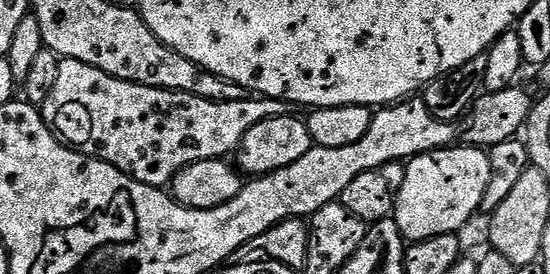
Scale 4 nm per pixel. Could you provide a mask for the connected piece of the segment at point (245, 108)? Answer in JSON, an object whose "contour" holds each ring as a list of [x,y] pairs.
{"contour":[[[76,58],[60,61],[57,84],[53,84],[49,100],[45,100],[41,107],[44,122],[54,130],[60,142],[72,150],[88,154],[90,158],[100,158],[102,162],[113,164],[113,168],[125,172],[129,177],[156,188],[166,187],[182,166],[210,158],[226,159],[234,155],[245,132],[249,132],[253,124],[266,118],[286,115],[288,110],[288,103],[262,96],[215,102],[211,98],[198,98],[195,94],[142,86],[109,76],[89,64],[81,64],[81,60]]]}

